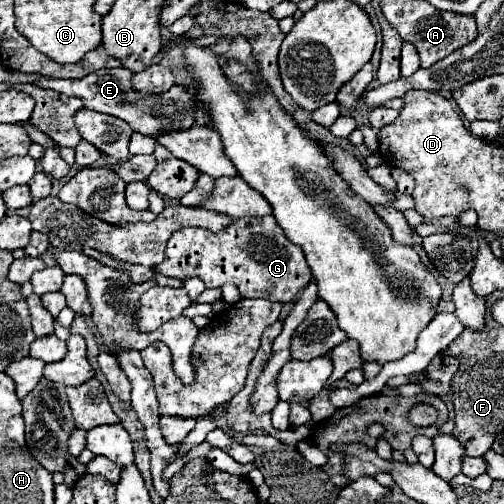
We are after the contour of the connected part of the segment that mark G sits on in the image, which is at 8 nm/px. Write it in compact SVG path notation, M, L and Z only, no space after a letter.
M272 215L232 219L232 223L218 233L204 227L182 227L168 239L164 261L156 271L180 281L200 277L206 287L234 283L242 297L258 297L278 303L292 301L312 279L302 249L282 233Z

